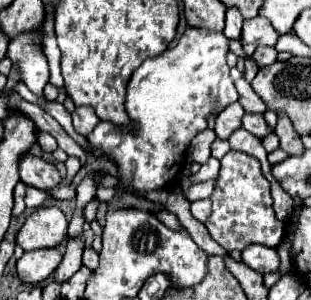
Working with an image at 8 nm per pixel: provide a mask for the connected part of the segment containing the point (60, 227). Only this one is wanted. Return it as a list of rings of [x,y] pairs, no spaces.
[[[38,207],[30,213],[16,235],[16,243],[24,251],[56,247],[68,229],[66,215],[58,207]]]

